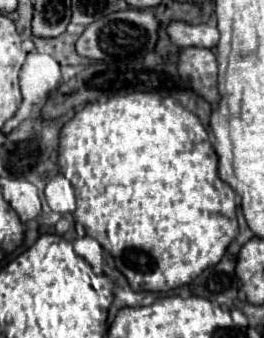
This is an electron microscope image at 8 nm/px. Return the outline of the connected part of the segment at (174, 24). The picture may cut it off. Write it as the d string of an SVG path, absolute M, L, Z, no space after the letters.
M170 21L166 33L174 45L180 49L184 47L206 47L212 49L218 43L218 29L206 23L190 25L184 21Z

